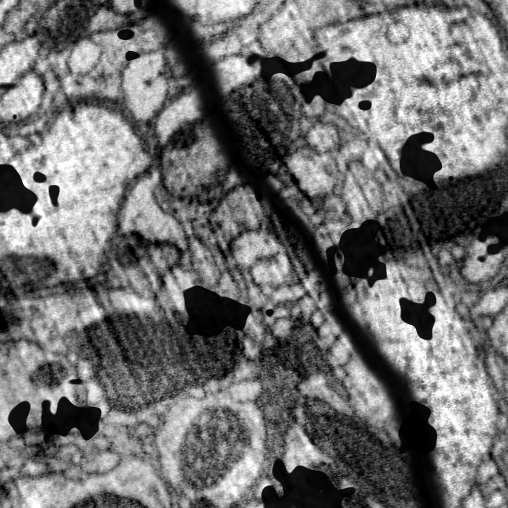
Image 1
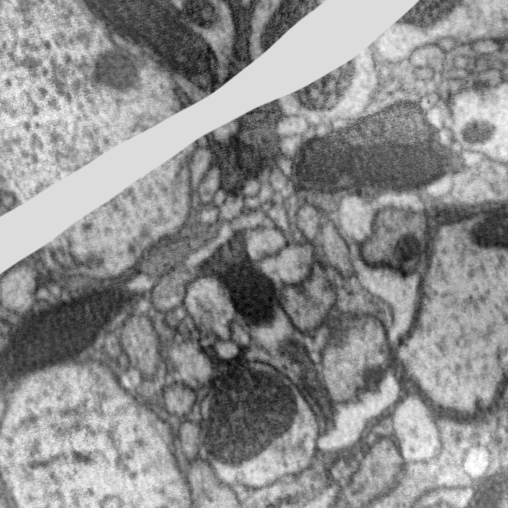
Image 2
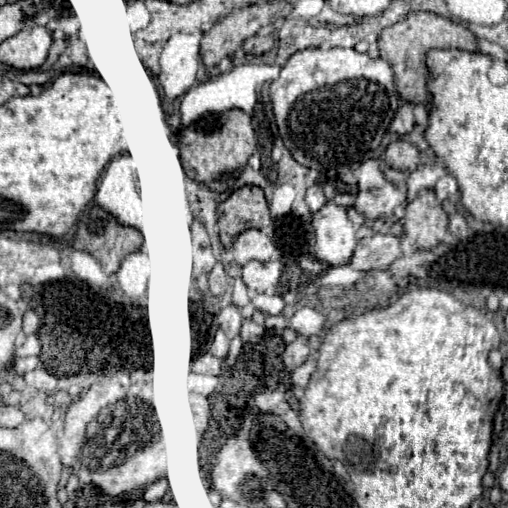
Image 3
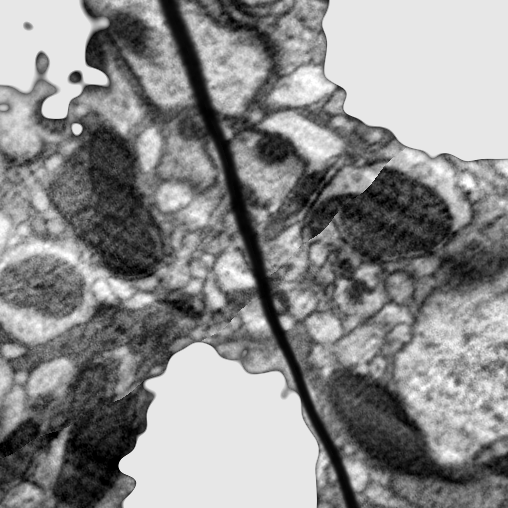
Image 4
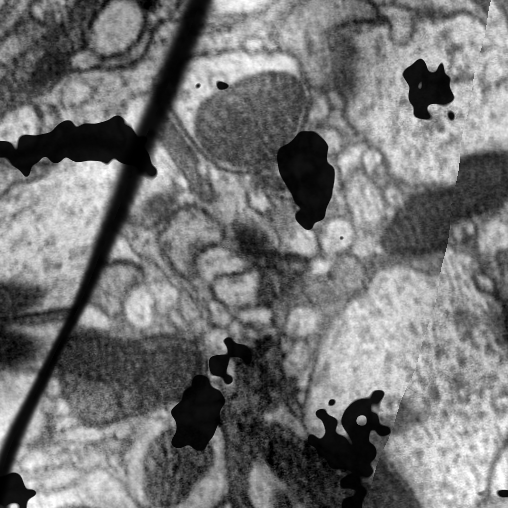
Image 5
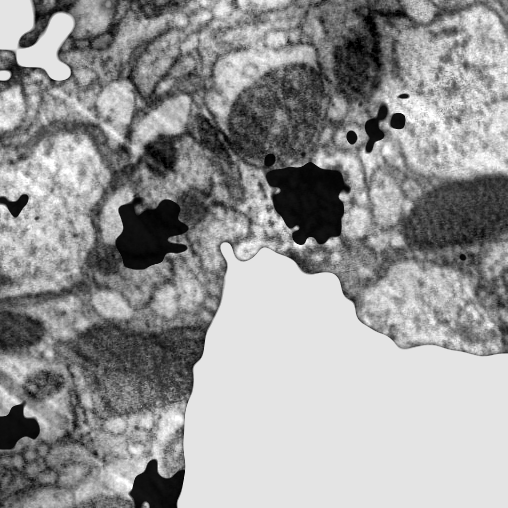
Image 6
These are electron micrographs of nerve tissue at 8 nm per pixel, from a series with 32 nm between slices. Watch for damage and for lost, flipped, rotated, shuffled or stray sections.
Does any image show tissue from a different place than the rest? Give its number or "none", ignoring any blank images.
none

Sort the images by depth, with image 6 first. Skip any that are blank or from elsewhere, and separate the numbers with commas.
6, 4, 5, 3, 1, 2

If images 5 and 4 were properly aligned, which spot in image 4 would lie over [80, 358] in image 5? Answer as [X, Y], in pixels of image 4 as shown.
[105, 156]

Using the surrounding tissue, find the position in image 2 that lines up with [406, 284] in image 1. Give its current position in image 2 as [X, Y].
[90, 257]

